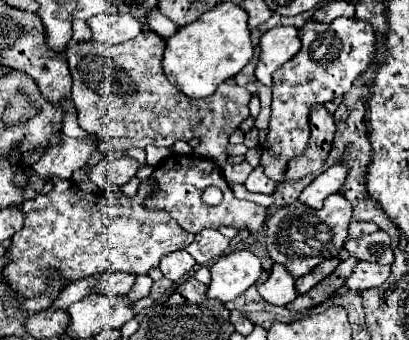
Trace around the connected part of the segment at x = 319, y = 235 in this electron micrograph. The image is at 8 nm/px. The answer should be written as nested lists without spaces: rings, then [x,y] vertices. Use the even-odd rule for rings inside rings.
[[[339,192],[331,194],[325,200],[325,206],[321,210],[311,210],[301,202],[283,206],[269,216],[265,226],[265,232],[267,232],[265,244],[267,244],[269,256],[275,262],[285,264],[293,278],[305,276],[323,260],[337,256],[339,248],[347,238],[349,222],[351,222],[351,204]]]

